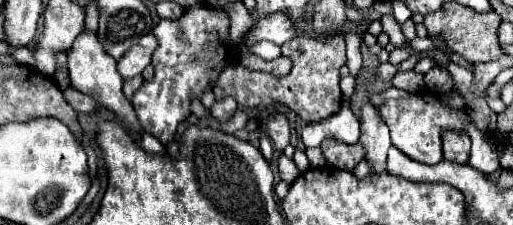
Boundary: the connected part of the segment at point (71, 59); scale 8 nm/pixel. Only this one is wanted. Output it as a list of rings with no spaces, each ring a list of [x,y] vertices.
[[[84,31],[82,35],[76,37],[76,41],[68,53],[68,71],[70,71],[70,83],[74,89],[90,95],[96,103],[110,109],[128,129],[142,131],[138,117],[136,117],[136,111],[132,109],[132,103],[122,93],[122,81],[124,79],[120,77],[120,73],[116,69],[116,61],[102,51],[102,45],[94,33]]]

